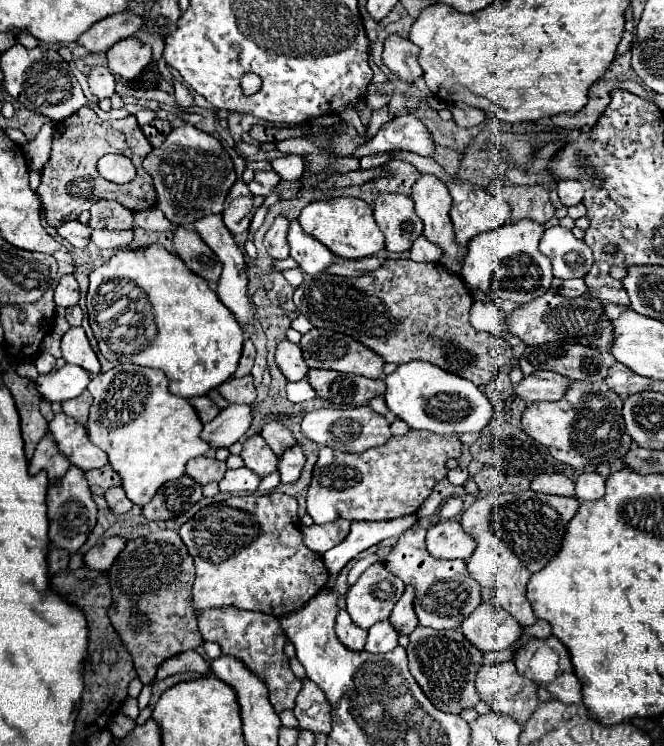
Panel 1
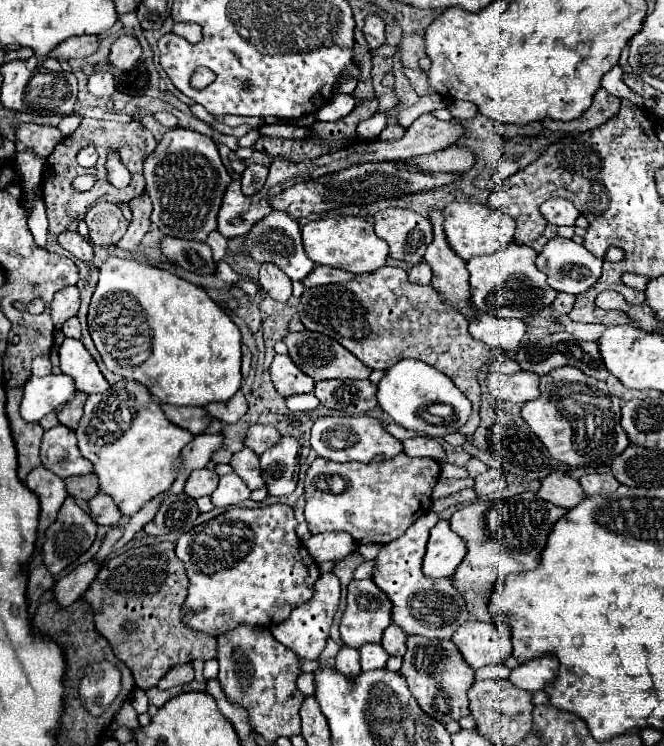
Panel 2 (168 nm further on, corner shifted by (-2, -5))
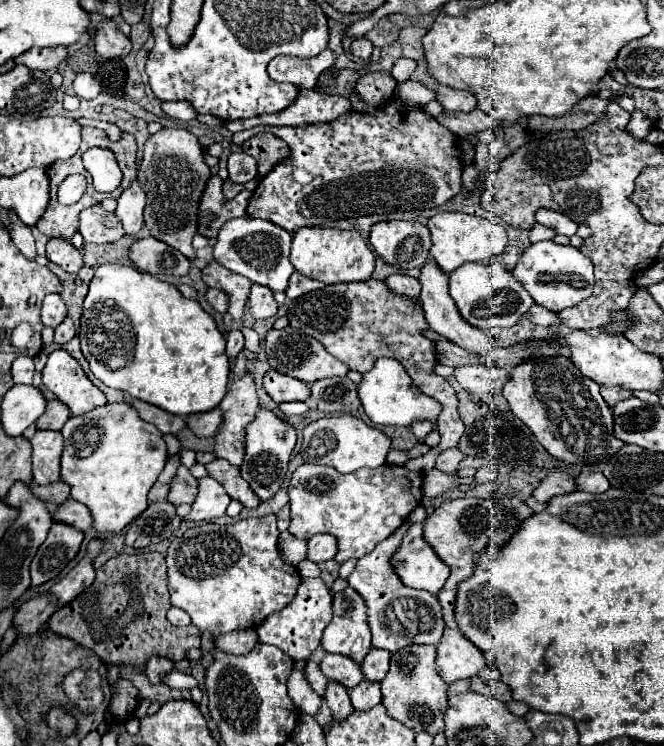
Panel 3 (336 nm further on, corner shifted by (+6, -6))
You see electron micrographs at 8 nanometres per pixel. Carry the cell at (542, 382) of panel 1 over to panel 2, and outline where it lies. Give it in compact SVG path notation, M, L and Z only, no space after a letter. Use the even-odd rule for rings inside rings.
M489 372L487 386L495 398L515 402L515 404L525 404L525 402L541 396L539 376L533 372L517 372L513 376Z

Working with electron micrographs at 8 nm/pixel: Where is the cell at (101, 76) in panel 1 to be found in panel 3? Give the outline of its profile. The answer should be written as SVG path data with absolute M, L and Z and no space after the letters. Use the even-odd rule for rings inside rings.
M79 73L73 81L73 91L77 97L83 97L83 99L93 99L99 95L101 87L99 83L89 75L89 73Z

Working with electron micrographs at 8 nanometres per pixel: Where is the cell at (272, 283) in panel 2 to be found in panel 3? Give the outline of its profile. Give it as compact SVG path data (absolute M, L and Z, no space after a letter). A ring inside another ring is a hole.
M253 285L251 295L249 295L249 309L251 309L251 315L255 317L255 321L275 317L277 315L277 303L273 299L273 293L267 287Z

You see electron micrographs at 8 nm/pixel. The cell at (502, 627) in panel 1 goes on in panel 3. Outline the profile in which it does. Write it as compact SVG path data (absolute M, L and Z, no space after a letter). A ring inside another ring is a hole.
M445 629L443 639L437 645L435 665L445 683L457 679L471 679L485 667L485 655L479 647L471 645L461 631Z

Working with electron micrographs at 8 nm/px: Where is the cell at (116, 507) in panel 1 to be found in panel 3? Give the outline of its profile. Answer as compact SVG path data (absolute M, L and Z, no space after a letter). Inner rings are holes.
M67 499L53 511L53 523L67 523L85 533L87 529L91 529L91 513L85 505Z

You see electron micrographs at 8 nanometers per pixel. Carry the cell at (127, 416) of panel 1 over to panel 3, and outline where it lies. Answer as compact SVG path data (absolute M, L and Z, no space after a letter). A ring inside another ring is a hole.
M107 403L85 415L69 417L61 433L65 437L61 481L71 487L71 499L91 511L91 527L99 537L107 539L121 533L147 509L147 493L163 471L167 447L161 433L155 425L141 421L127 403Z

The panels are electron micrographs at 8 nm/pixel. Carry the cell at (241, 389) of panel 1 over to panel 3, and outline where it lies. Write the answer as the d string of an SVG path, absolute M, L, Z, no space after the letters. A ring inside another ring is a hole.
M215 409L215 411L205 411L203 415L189 415L185 421L187 421L187 427L193 431L193 435L213 437L223 421L223 415L219 409Z

